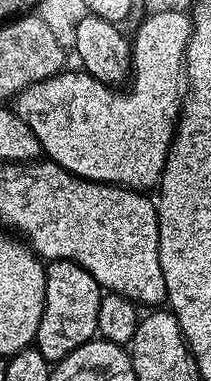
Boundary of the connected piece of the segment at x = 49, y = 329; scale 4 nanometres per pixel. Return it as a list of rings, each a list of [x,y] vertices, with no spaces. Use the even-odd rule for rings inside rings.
[[[48,262],[44,275],[46,276],[46,300],[34,346],[42,352],[46,361],[55,364],[62,361],[70,352],[74,352],[74,348],[97,337],[98,304],[102,291],[94,276],[90,276],[86,268],[73,262]]]

